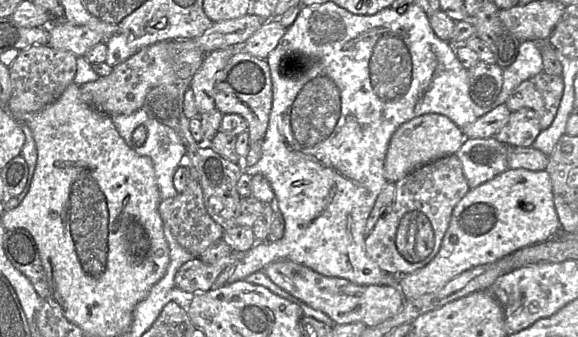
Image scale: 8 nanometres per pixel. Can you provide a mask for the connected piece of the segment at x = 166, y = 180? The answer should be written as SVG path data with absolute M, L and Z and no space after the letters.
M148 118L143 125L147 130L146 141L134 149L138 155L152 160L161 200L173 198L178 194L173 176L186 159L186 148L171 127L153 118Z

